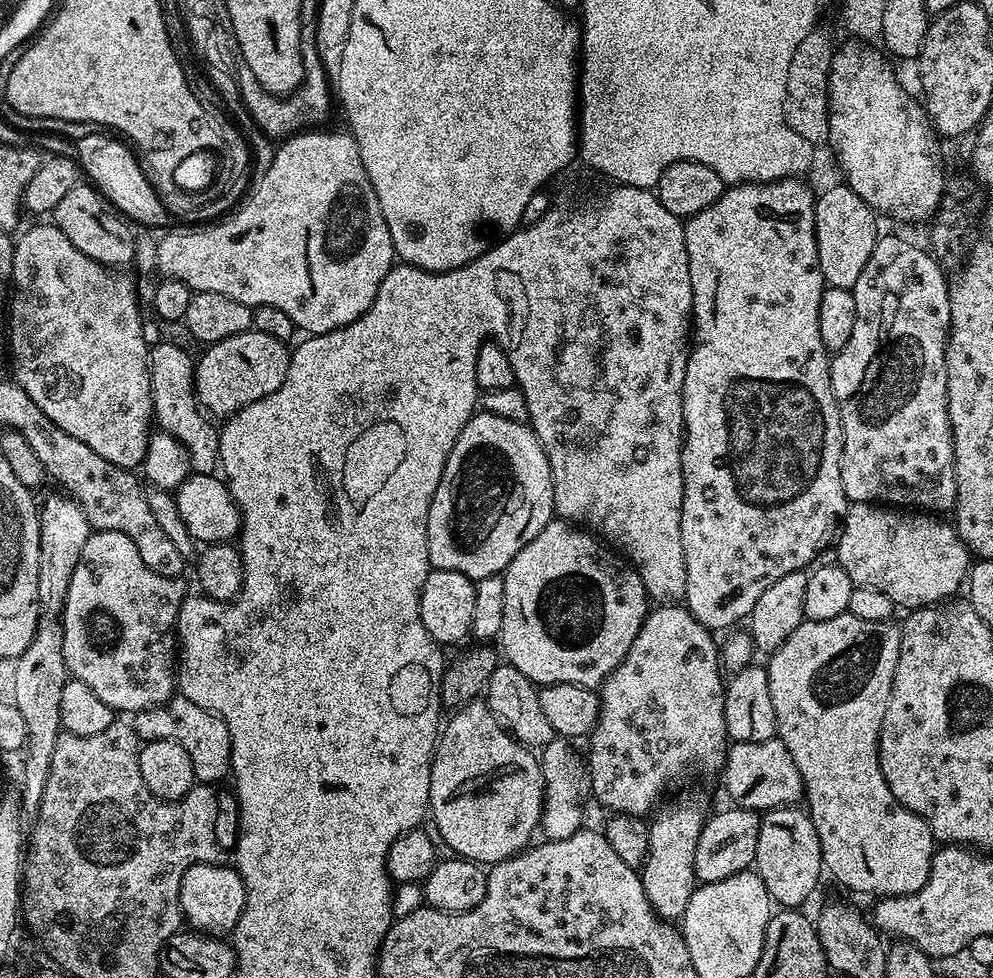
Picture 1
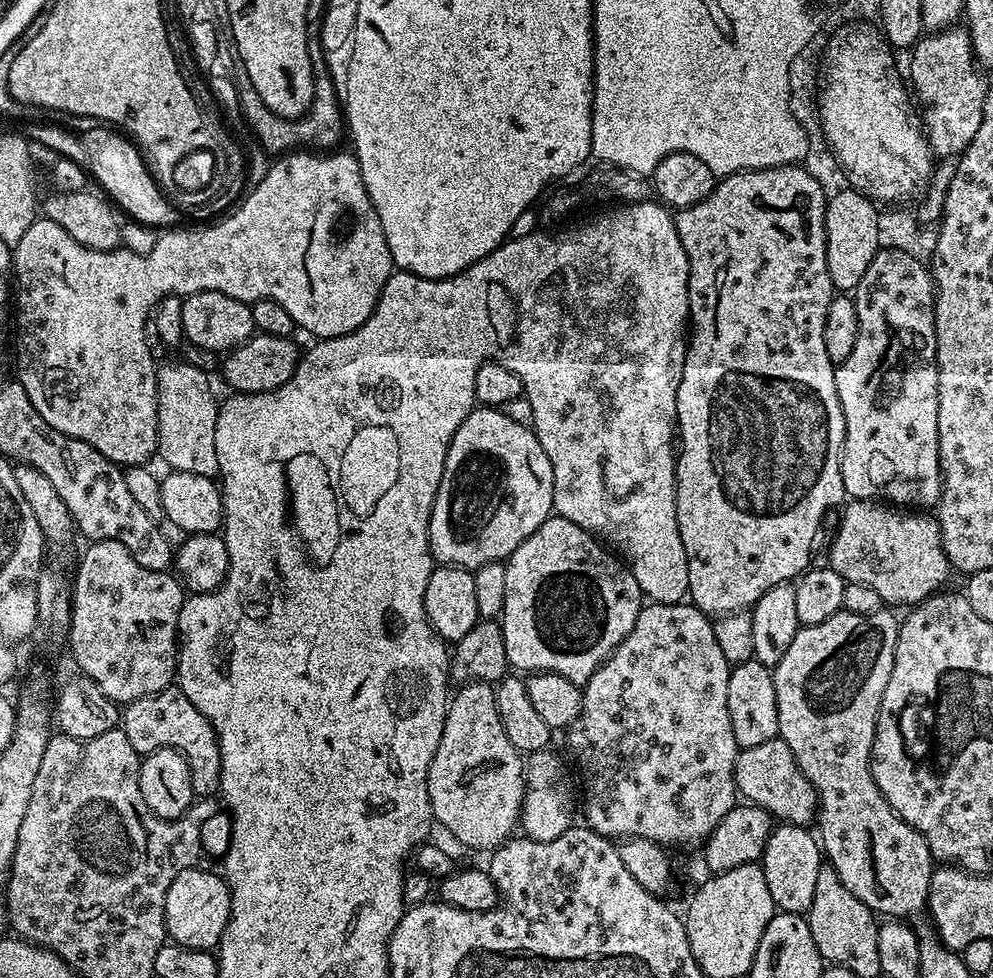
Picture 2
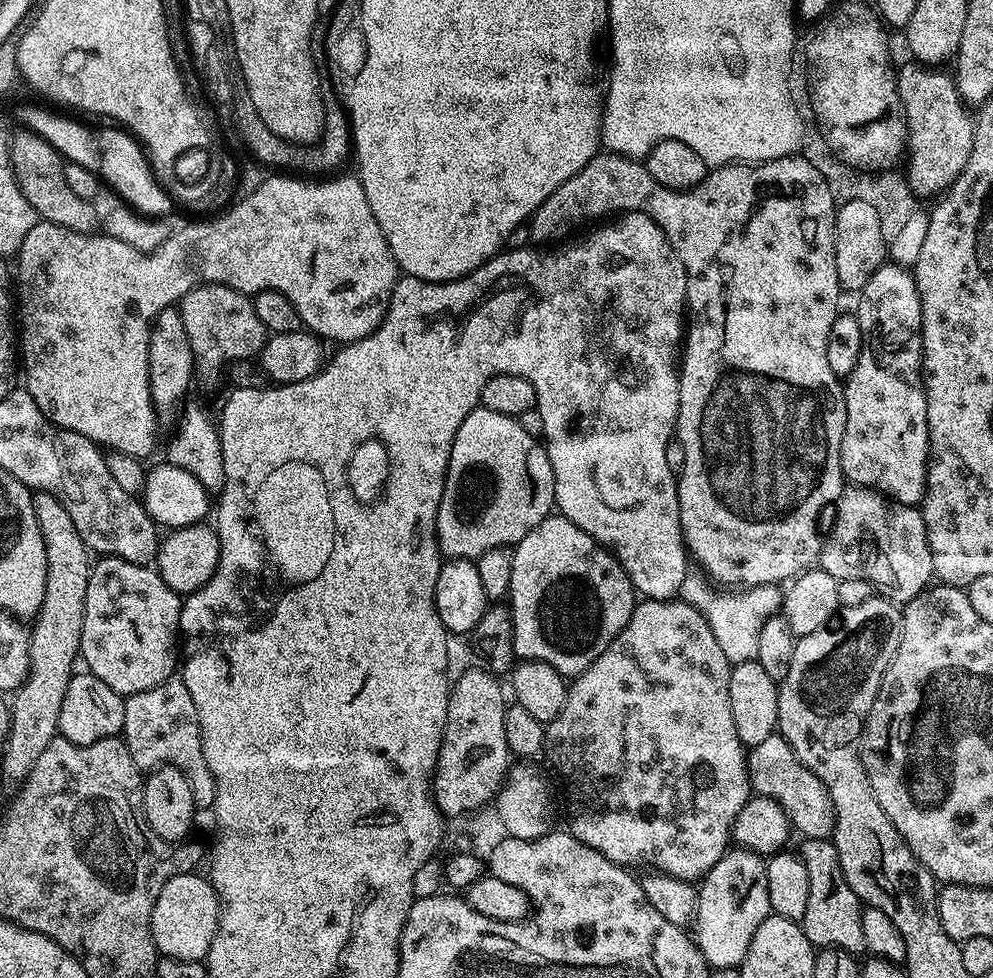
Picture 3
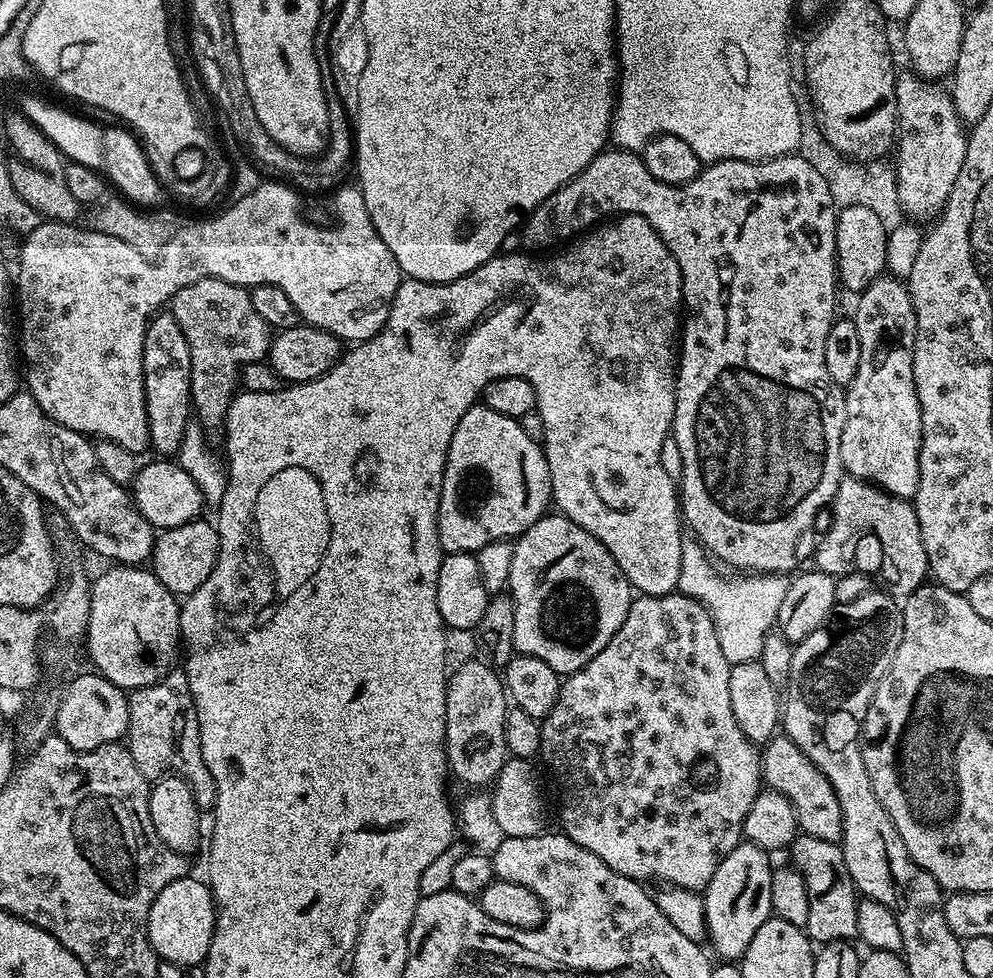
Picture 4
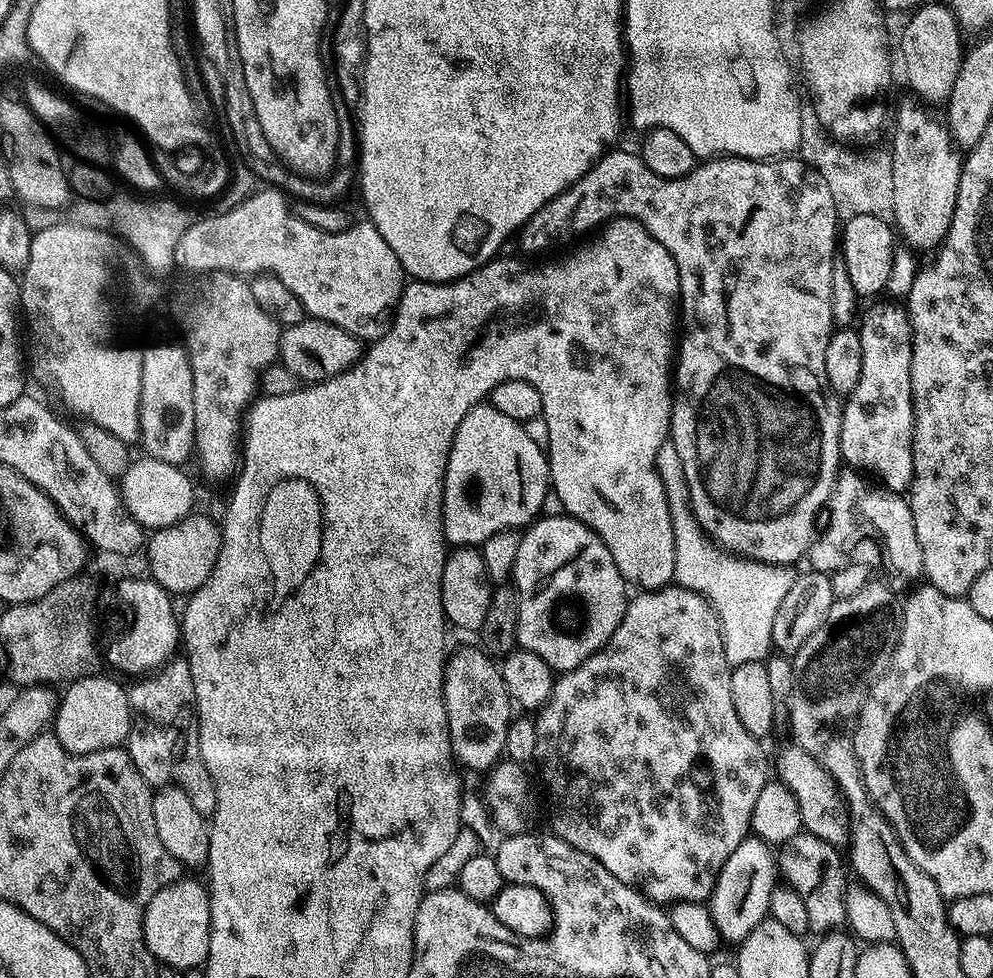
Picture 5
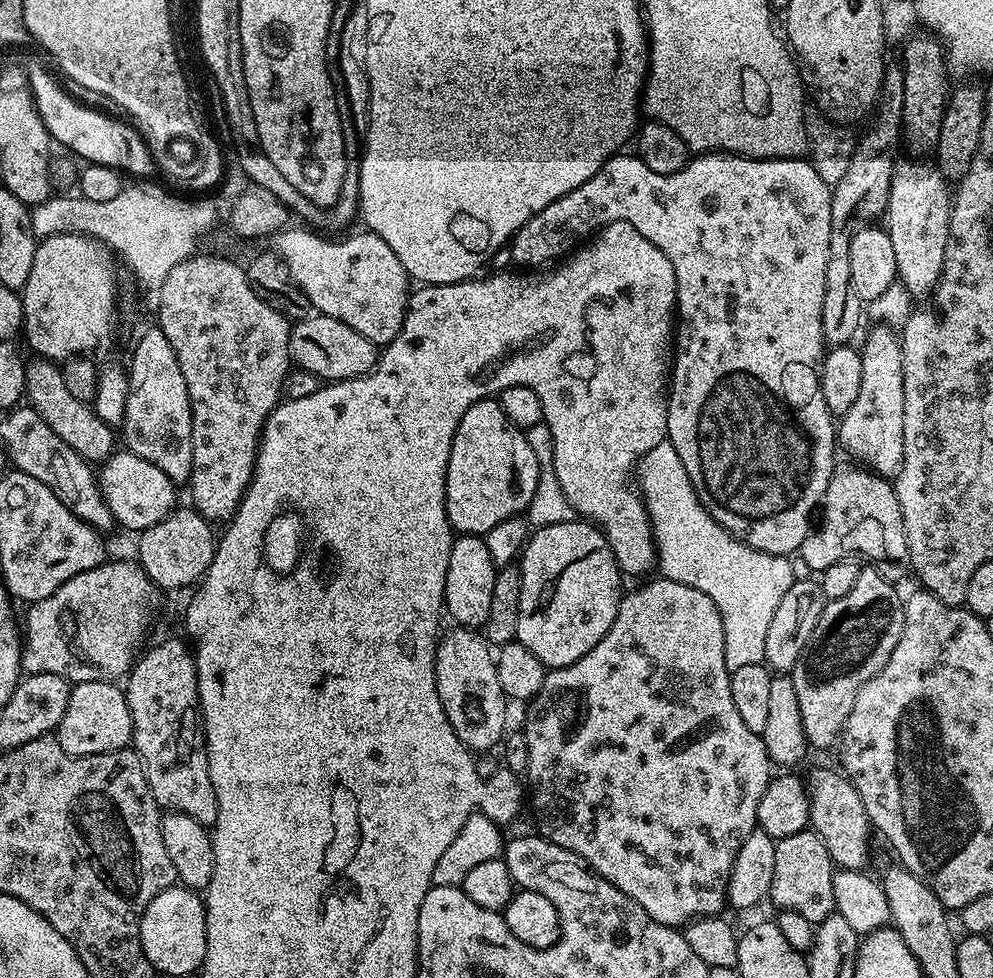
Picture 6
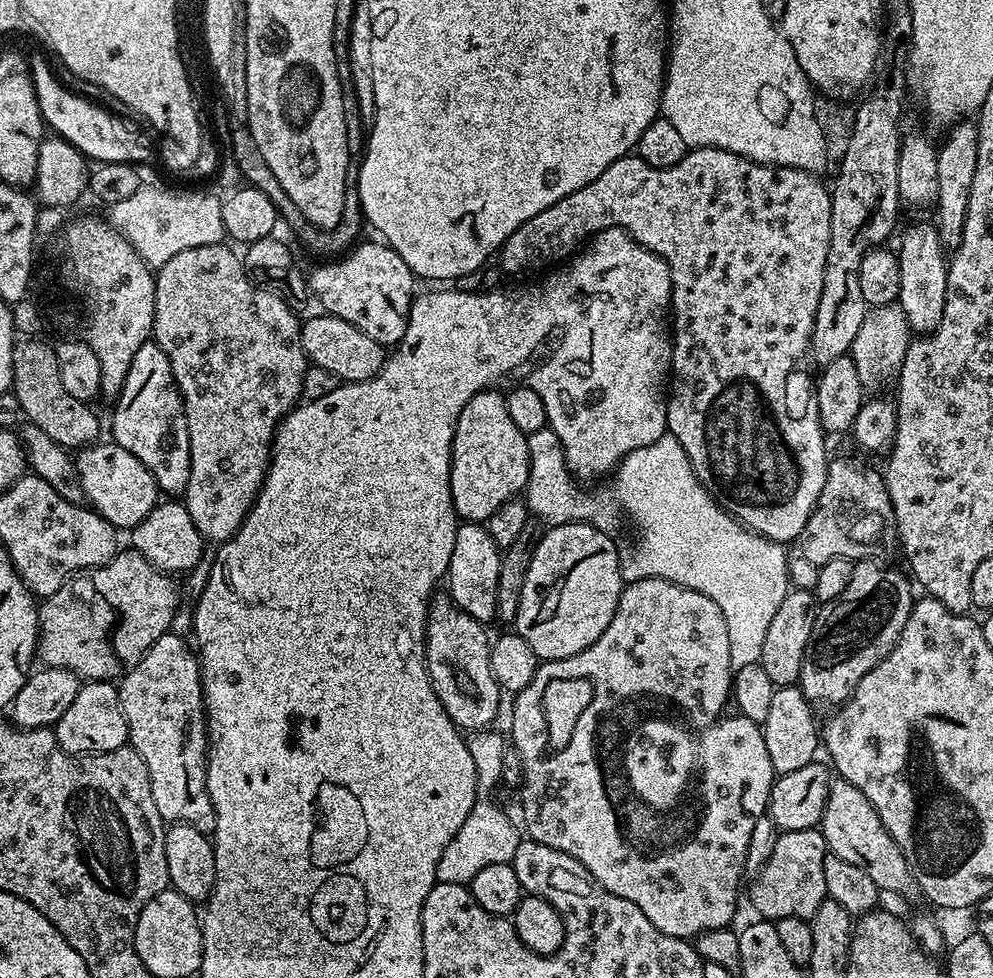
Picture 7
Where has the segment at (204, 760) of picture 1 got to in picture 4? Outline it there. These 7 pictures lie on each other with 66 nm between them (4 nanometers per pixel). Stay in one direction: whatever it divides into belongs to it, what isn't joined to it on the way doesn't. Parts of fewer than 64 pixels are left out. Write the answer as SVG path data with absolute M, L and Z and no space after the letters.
M173 670L156 684L129 691L127 698L126 747L138 770L148 778L159 778L165 774L182 777L194 794L197 808L215 809L216 783L202 758L196 703L190 694L187 671Z

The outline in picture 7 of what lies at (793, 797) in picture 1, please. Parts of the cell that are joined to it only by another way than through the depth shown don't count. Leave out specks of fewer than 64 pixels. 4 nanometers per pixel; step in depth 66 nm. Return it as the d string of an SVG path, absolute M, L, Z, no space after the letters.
M843 778L833 783L818 827L824 834L825 845L837 856L848 858L854 854L855 859L870 874L877 888L885 893L904 892L908 884L910 888L908 859L895 838L886 830L882 818L876 813L866 794L858 790L858 786L846 782Z

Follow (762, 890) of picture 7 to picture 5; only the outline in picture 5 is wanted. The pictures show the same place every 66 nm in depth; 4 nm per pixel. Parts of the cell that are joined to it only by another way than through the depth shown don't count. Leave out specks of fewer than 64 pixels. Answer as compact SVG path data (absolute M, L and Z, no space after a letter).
M803 830L778 848L779 875L783 883L798 893L802 902L806 902L806 915L810 918L810 929L816 934L839 929L846 921L844 905L846 860L836 852L839 852L837 845L822 842L822 838Z

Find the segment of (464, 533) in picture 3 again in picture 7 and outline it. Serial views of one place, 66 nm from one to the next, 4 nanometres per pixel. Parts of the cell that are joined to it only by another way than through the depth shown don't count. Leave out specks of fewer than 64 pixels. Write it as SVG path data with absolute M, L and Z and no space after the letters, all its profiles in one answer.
M485 390L474 394L474 398L462 406L462 414L458 414L452 439L450 490L457 517L464 522L487 522L506 501L517 499L527 489L529 470L528 437L510 418L505 393L500 393L500 390Z

